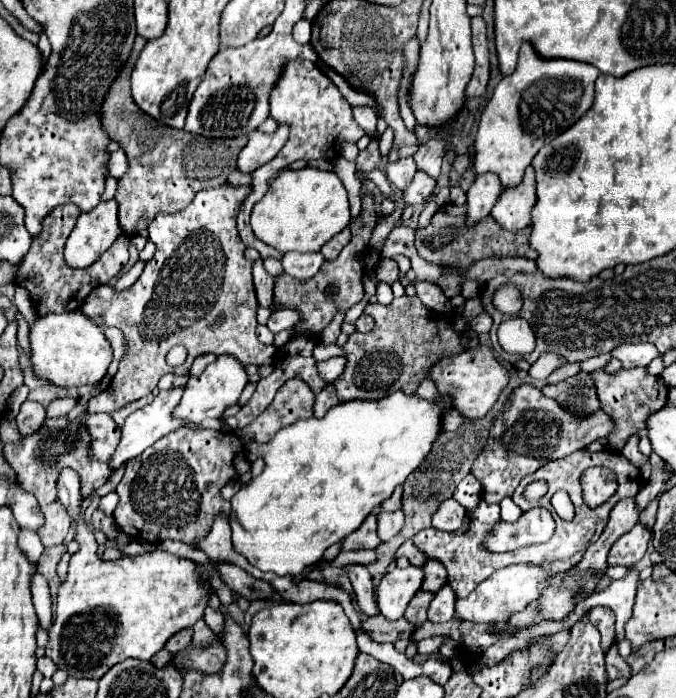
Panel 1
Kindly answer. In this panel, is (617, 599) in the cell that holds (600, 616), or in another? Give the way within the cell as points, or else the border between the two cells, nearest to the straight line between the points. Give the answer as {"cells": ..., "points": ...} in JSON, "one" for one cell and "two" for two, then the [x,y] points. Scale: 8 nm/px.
{"cells":"two","points":[[588,612],[590,611],[590,609],[592,609],[592,607],[595,606],[610,606],[612,608],[612,611],[614,611],[616,616],[616,642]]}

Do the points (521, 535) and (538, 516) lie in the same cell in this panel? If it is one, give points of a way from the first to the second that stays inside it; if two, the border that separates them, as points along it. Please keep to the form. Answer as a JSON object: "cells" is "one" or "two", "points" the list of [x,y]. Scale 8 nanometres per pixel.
{"cells":"one","points":[[525,522]]}

